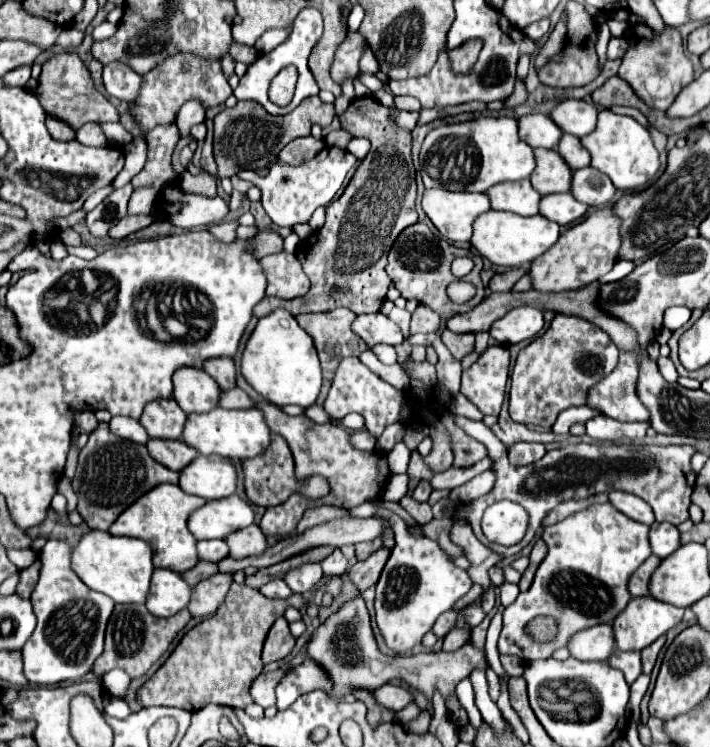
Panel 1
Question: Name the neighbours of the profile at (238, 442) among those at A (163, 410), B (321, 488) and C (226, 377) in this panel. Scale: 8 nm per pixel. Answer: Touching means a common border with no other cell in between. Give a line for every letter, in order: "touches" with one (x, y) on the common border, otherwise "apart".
A: touches (184, 426)
B: touches (262, 452)
C: apart

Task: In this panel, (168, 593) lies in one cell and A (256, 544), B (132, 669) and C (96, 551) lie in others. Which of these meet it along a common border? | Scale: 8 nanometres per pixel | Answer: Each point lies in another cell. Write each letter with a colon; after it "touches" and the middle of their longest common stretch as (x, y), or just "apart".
A: apart
B: touches (162, 617)
C: touches (149, 586)

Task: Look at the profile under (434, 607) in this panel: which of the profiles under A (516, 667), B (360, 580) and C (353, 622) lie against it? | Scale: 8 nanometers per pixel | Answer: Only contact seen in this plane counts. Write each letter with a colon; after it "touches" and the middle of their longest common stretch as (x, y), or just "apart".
A: apart
B: touches (382, 568)
C: touches (404, 653)

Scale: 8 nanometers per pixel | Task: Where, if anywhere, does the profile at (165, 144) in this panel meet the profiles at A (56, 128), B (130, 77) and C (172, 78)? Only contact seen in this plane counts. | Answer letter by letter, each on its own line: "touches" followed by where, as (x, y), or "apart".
A: apart
B: apart
C: touches (159, 124)

